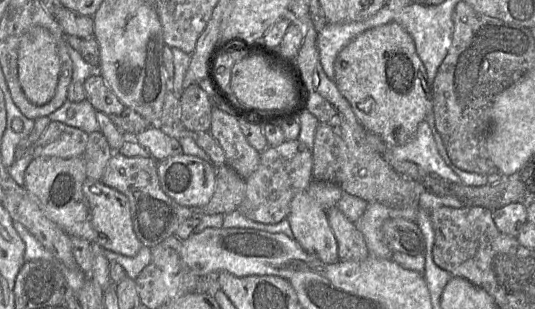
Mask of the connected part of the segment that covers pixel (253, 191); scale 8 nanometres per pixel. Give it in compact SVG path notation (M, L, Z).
M285 140L277 146L268 146L260 153L255 171L246 179L245 196L239 206L241 213L250 220L275 224L287 218L293 197L308 189L313 181L311 150L297 140Z

